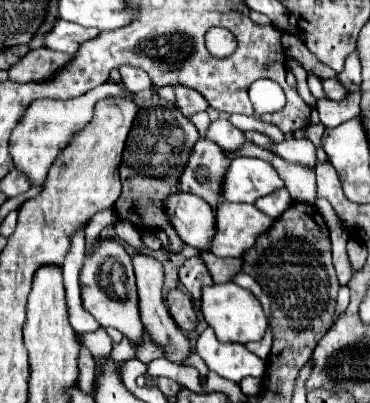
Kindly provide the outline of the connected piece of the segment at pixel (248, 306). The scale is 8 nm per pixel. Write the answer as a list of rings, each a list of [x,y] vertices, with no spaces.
[[[233,282],[205,286],[203,296],[201,296],[201,312],[203,312],[207,326],[215,330],[215,336],[219,342],[247,344],[247,342],[259,340],[259,338],[263,338],[267,324],[269,324],[267,314],[263,310],[261,302],[255,298],[255,294]]]

